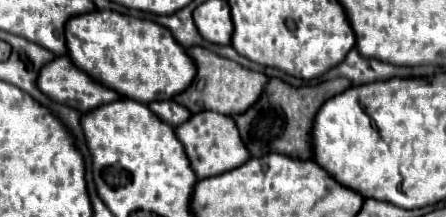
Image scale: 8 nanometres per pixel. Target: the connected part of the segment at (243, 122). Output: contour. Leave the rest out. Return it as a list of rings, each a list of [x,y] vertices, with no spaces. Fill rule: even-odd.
[[[278,79],[268,81],[268,85],[264,87],[258,101],[254,105],[250,105],[244,113],[234,117],[240,137],[246,145],[246,149],[250,151],[250,157],[280,153],[280,155],[290,155],[292,159],[300,161],[300,159],[304,159],[304,151],[306,151],[306,159],[310,159],[310,155],[312,155],[310,127],[312,127],[312,119],[314,119],[316,111],[322,107],[324,101],[328,101],[336,93],[342,93],[348,87],[350,87],[350,83],[346,83],[346,79],[332,79],[332,81],[318,83],[318,85],[298,87],[298,89],[286,85]],[[304,119],[306,119],[306,127],[304,127]]]

